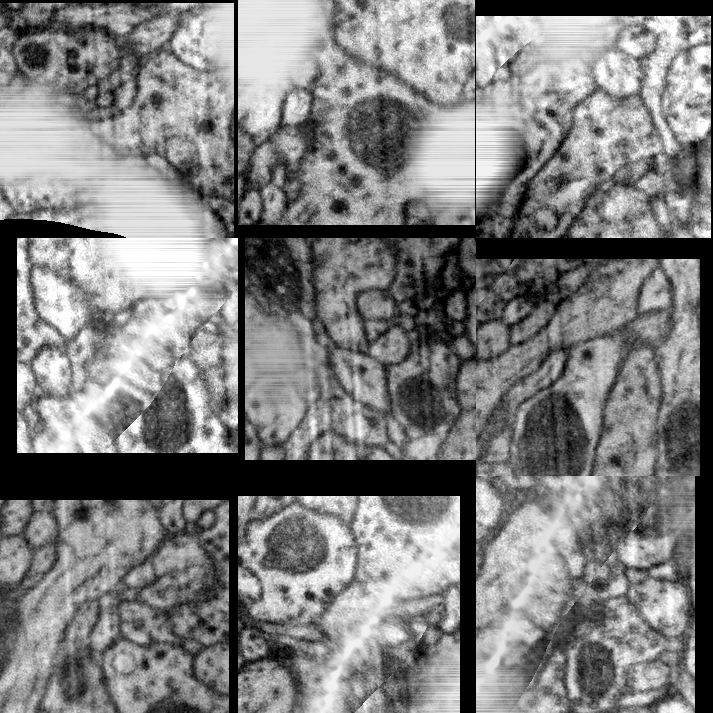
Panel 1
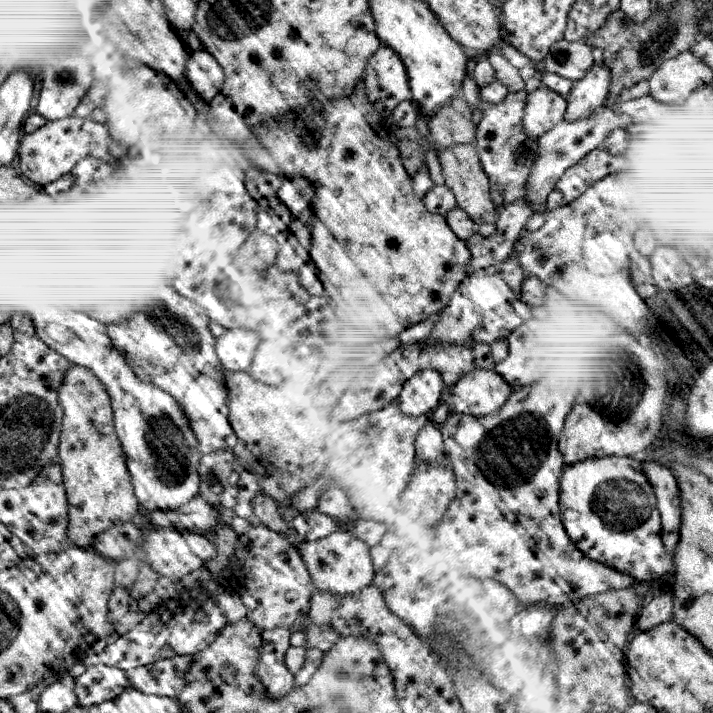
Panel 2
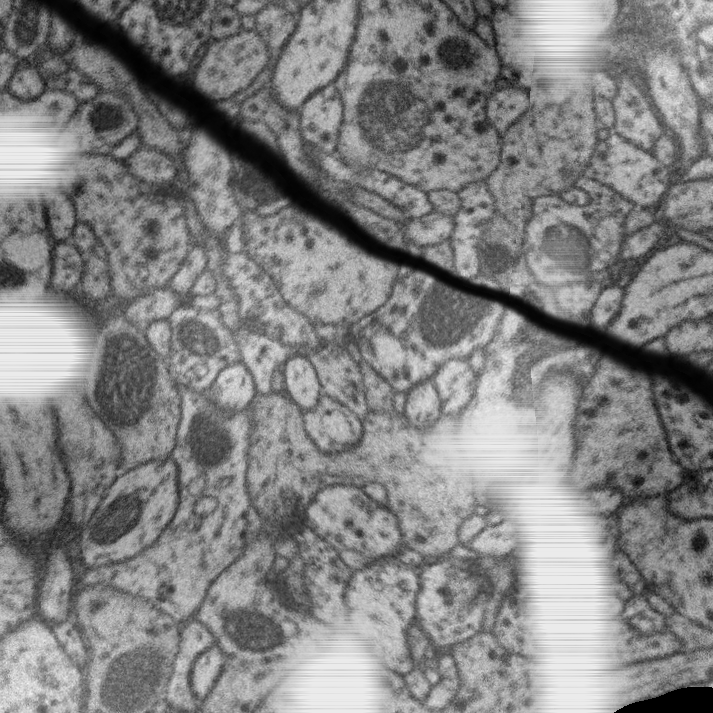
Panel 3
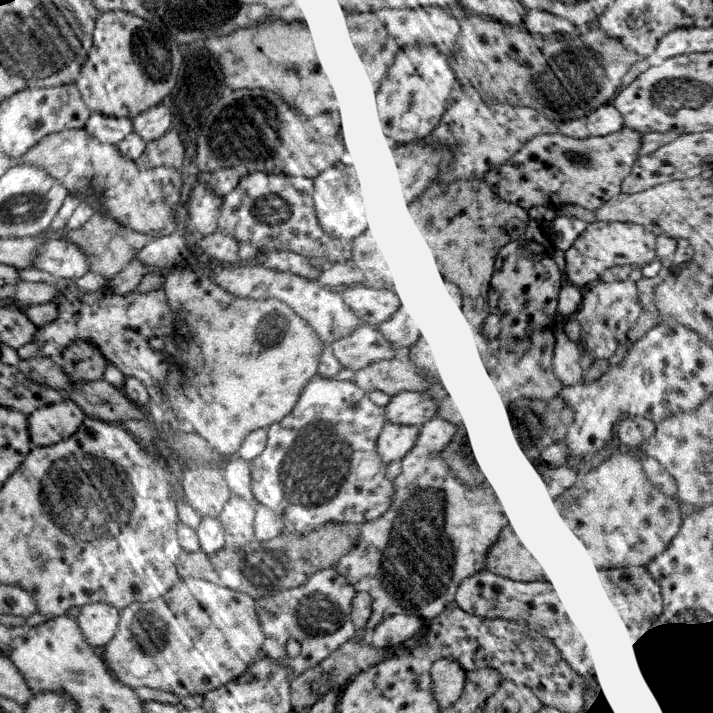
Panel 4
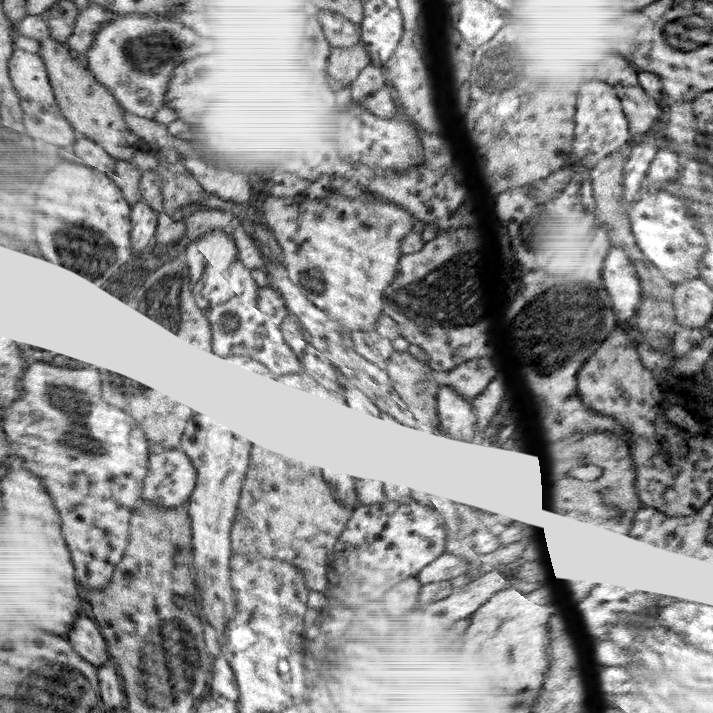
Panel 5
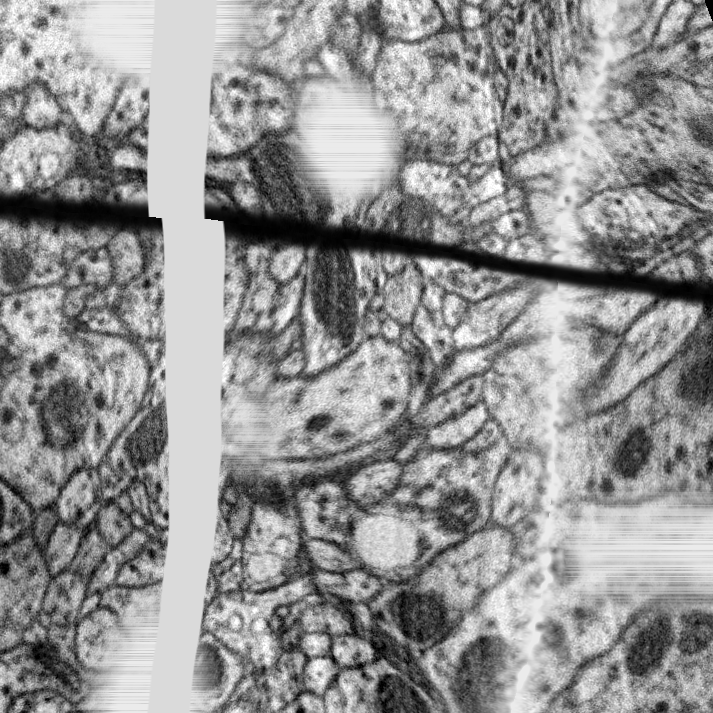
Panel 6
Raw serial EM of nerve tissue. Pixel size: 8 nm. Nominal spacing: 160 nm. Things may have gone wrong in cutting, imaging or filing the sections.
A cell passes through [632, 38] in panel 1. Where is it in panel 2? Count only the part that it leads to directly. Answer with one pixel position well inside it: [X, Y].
[310, 526]

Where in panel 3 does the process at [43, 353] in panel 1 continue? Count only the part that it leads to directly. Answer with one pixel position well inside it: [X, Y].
[301, 381]

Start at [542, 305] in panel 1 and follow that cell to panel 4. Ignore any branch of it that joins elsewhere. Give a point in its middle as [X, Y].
[414, 556]

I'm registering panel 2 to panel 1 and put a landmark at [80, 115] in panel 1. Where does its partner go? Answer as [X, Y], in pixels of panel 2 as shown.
[168, 608]

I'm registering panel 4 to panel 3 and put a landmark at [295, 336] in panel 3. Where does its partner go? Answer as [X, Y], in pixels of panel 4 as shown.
[308, 307]

